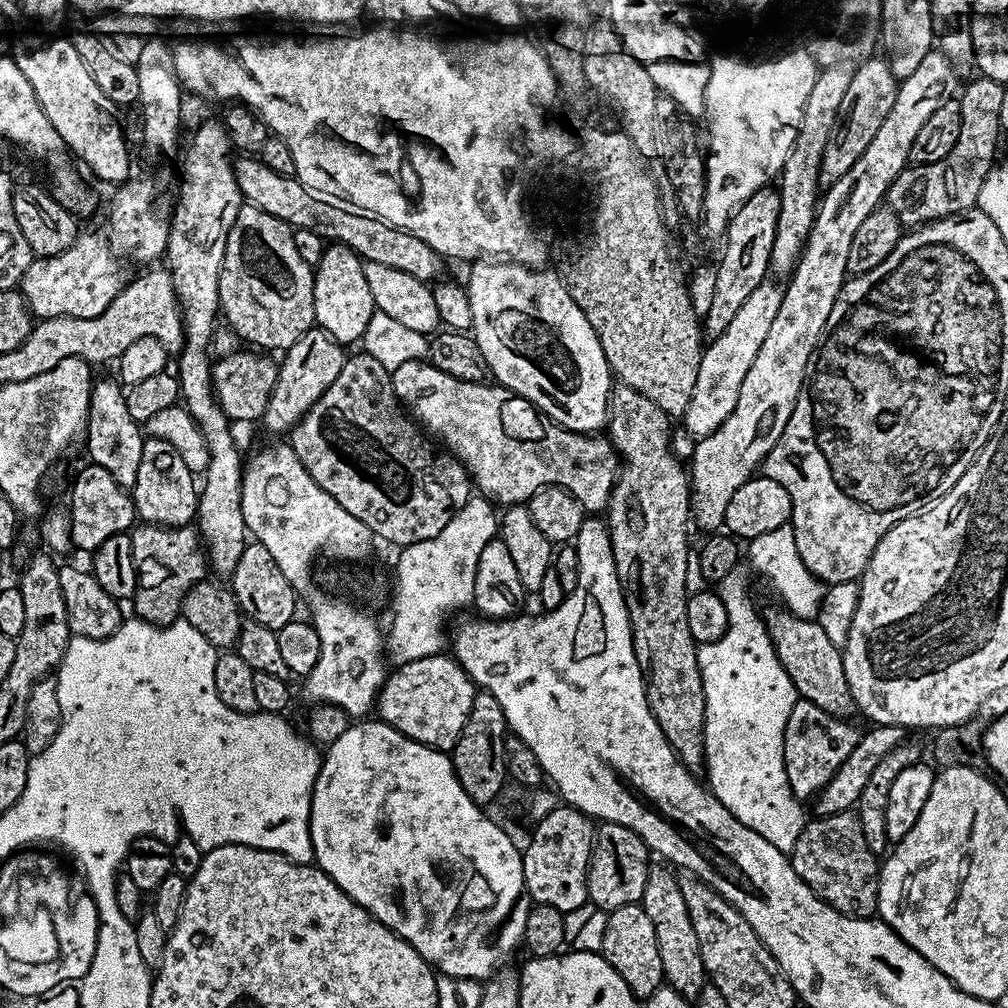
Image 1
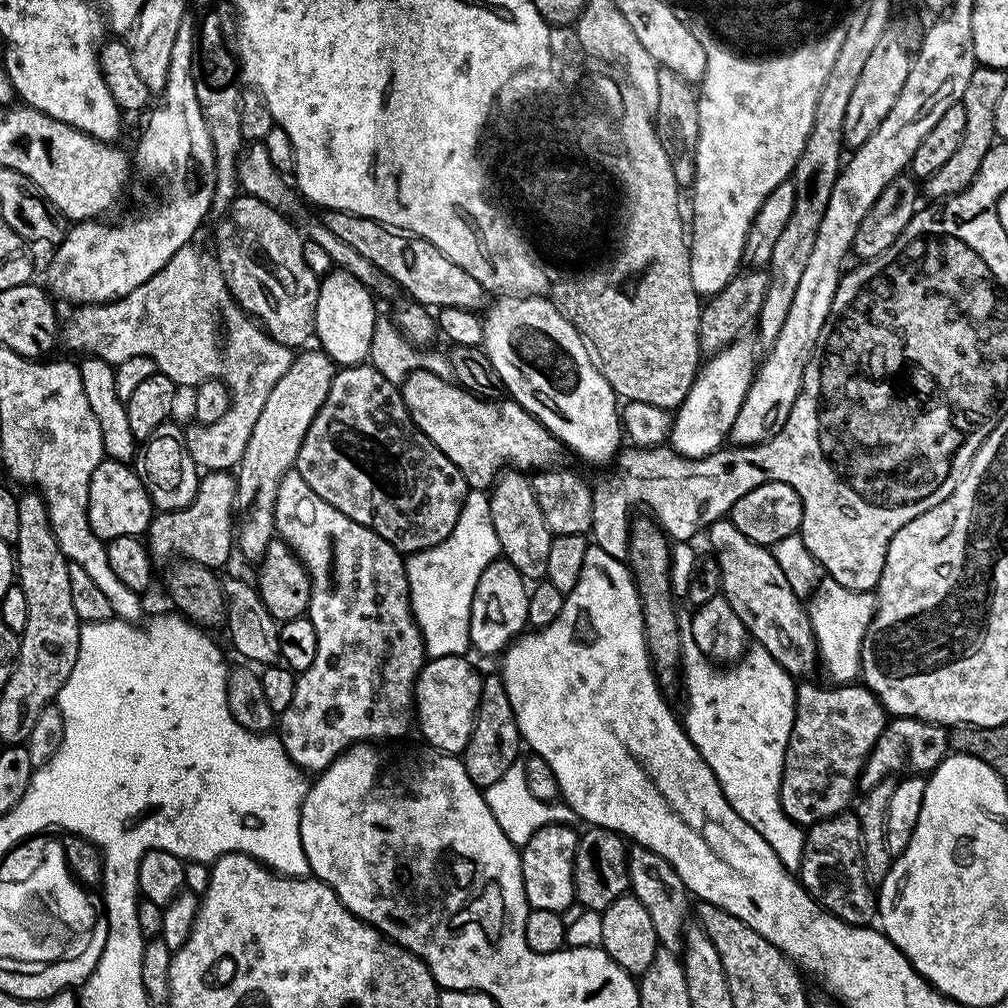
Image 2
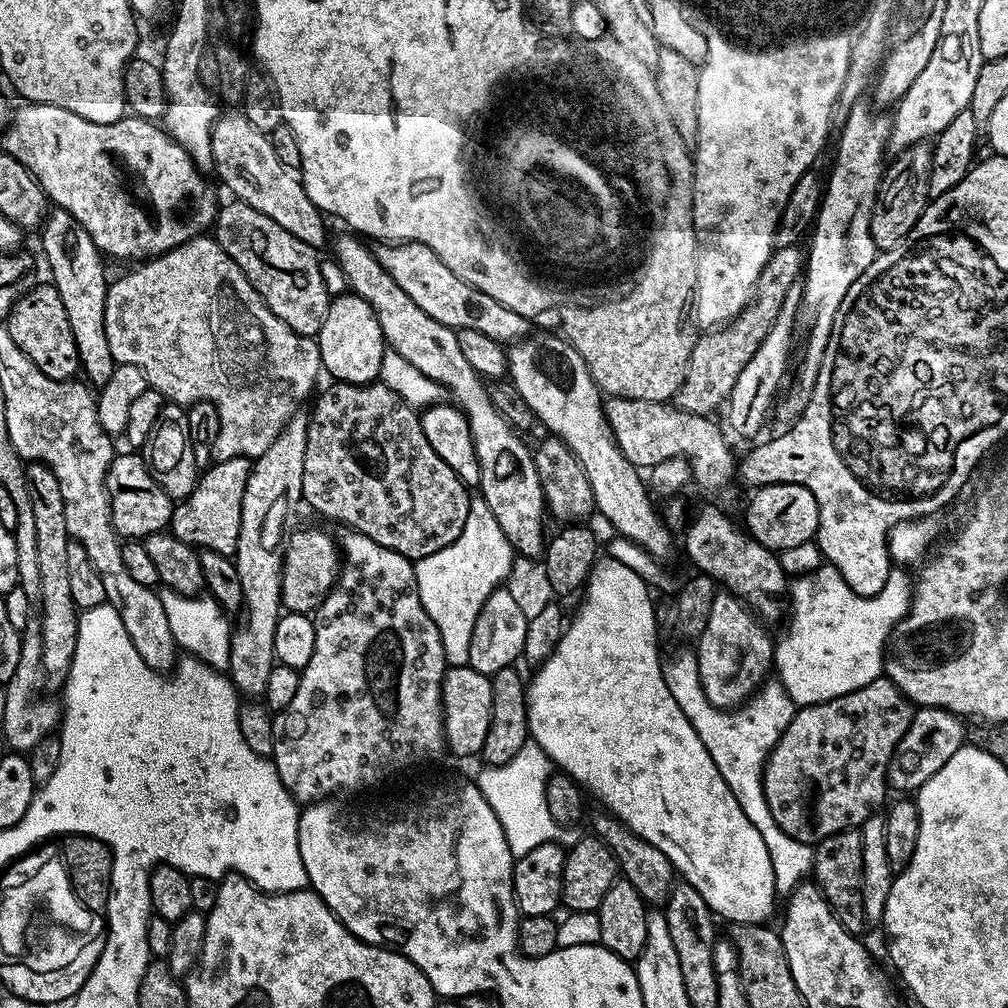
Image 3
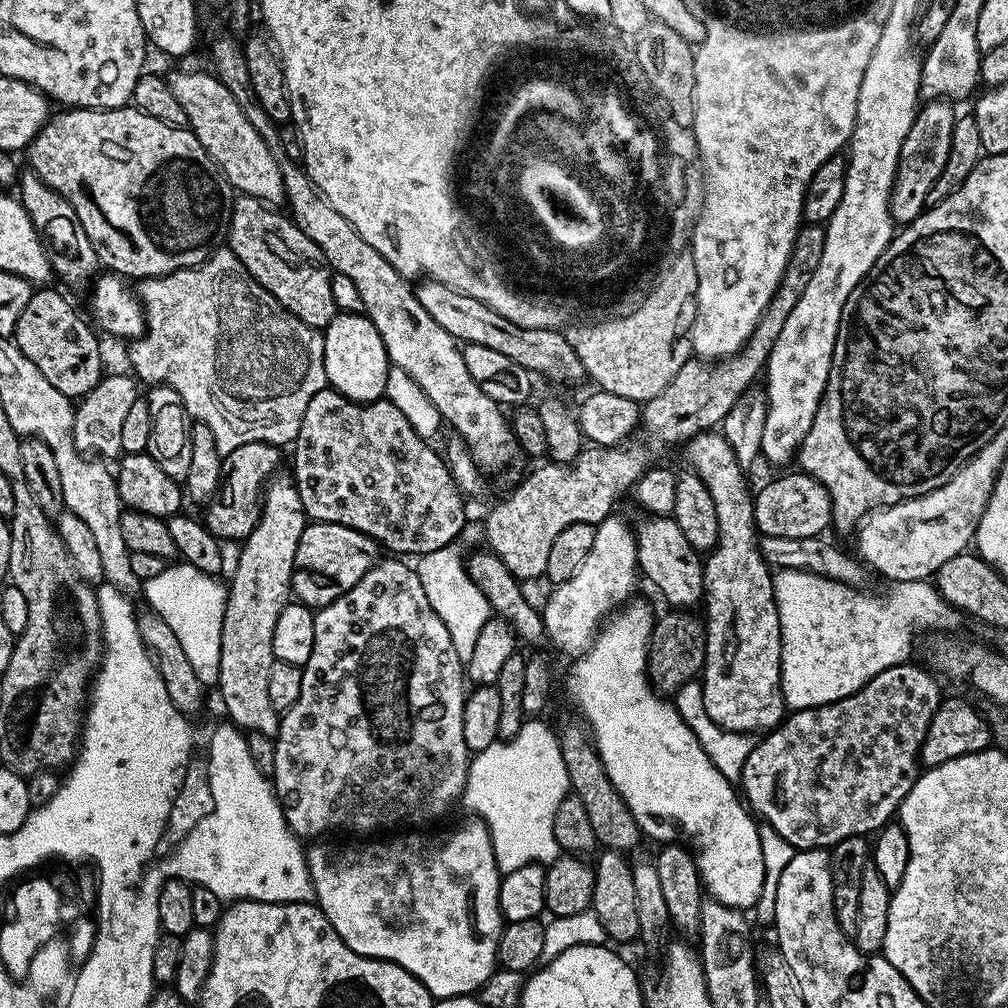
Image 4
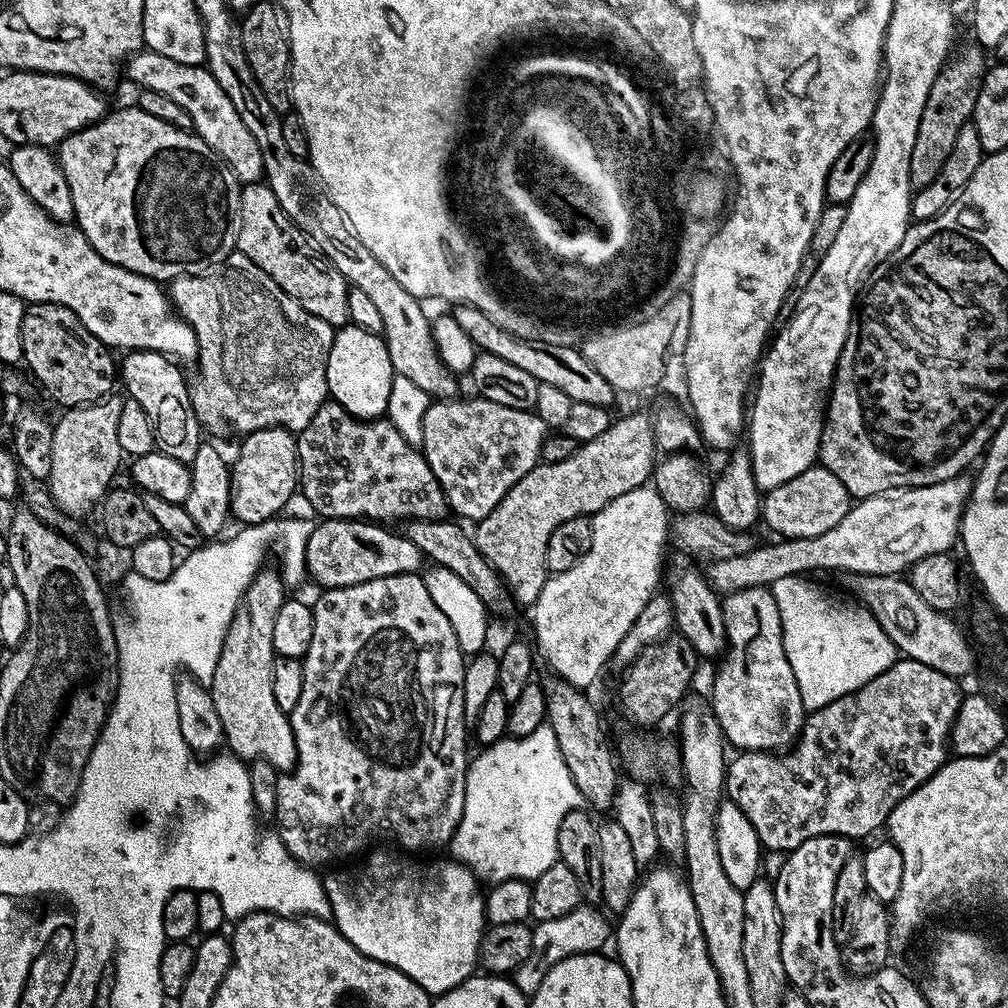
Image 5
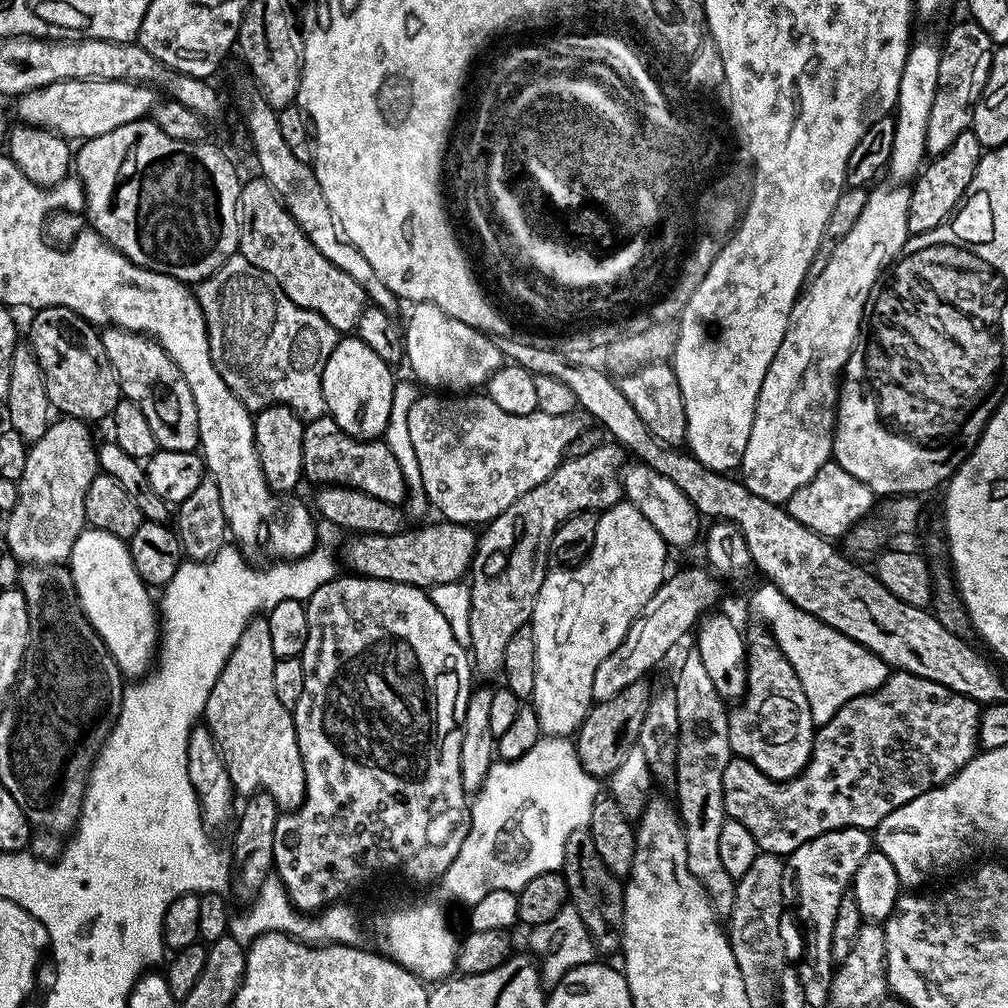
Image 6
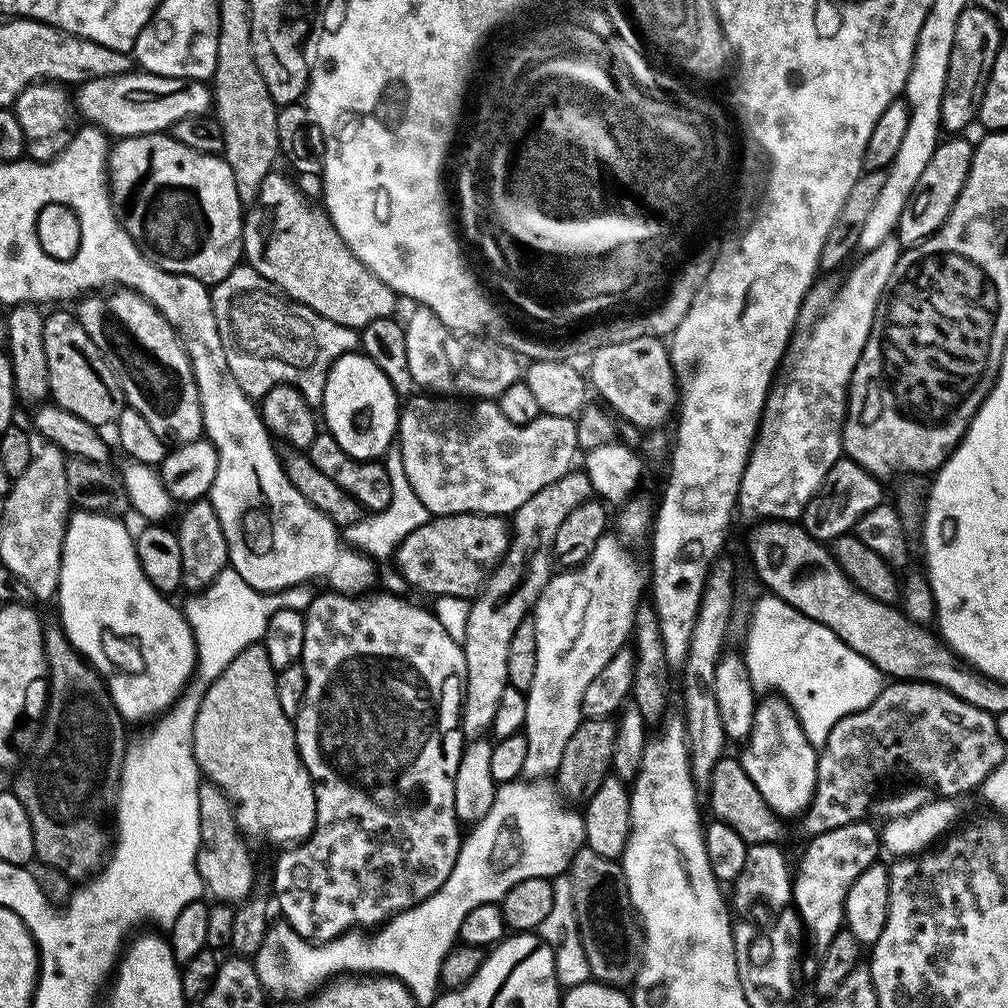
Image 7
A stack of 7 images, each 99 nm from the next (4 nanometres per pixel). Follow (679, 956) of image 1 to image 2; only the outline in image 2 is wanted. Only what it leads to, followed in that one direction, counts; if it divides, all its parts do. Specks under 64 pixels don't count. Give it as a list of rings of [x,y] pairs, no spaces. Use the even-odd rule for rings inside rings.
[[[632,844],[627,849],[627,865],[631,895],[636,896],[642,906],[646,906],[646,914],[650,914],[650,922],[654,922],[659,947],[679,953],[684,947],[688,916],[690,920],[690,893],[682,878],[678,878],[678,870],[674,870],[674,866],[670,866],[662,854],[654,854],[654,850],[640,844]]]

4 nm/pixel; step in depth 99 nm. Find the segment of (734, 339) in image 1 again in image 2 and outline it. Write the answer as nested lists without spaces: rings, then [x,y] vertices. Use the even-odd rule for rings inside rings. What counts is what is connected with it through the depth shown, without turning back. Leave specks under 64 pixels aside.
[[[748,338],[734,341],[731,346],[711,357],[697,373],[685,400],[673,417],[668,437],[673,452],[687,460],[700,459],[717,451],[727,441],[758,369],[757,345],[753,344]]]

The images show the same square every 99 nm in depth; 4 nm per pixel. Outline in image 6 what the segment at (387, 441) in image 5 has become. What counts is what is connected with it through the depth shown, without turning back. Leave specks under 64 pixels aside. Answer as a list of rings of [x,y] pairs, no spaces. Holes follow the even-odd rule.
[[[325,414],[316,420],[309,420],[304,425],[302,438],[302,462],[304,463],[303,479],[309,480],[312,486],[341,484],[347,488],[361,488],[374,498],[382,498],[382,502],[400,506],[405,503],[406,489],[398,462],[388,451],[388,445],[375,440],[357,440],[346,434]]]

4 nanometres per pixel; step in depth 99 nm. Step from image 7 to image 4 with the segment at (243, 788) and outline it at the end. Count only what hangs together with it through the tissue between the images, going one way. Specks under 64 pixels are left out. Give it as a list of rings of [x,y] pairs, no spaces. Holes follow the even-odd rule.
[[[276,474],[269,479],[260,506],[258,526],[242,542],[244,548],[236,560],[236,573],[232,576],[232,584],[228,588],[228,601],[224,607],[222,618],[222,654],[220,655],[220,700],[228,711],[227,719],[245,733],[261,732],[268,737],[275,737],[280,731],[281,713],[274,710],[270,702],[270,666],[273,662],[272,643],[274,642],[274,625],[278,622],[278,614],[292,596],[292,571],[294,570],[294,554],[298,550],[298,538],[302,538],[302,530],[306,523],[302,498],[296,489],[295,479],[291,475]]]

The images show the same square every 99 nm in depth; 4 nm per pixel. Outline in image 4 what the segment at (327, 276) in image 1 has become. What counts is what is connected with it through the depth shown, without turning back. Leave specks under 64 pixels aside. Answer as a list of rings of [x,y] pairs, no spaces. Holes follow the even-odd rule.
[[[340,312],[323,329],[324,367],[328,384],[348,400],[370,404],[385,395],[390,361],[386,346],[367,316],[355,312]]]

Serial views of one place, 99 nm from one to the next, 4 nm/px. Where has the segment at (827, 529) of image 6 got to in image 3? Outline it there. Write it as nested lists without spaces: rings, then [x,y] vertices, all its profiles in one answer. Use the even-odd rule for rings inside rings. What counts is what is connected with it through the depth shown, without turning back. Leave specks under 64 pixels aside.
[[[768,482],[748,500],[748,509],[744,512],[743,527],[752,539],[762,546],[772,549],[777,554],[784,554],[787,548],[800,548],[811,541],[818,530],[818,502],[814,494],[806,486],[798,486],[795,482]]]

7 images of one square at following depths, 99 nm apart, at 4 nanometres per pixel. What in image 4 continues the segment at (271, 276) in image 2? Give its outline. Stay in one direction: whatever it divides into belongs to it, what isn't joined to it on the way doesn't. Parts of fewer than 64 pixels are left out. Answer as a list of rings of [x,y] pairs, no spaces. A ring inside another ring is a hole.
[[[237,195],[232,202],[227,247],[240,259],[242,266],[246,266],[256,283],[274,294],[276,301],[291,316],[306,322],[311,328],[323,330],[338,315],[334,294],[330,294],[333,271],[320,247],[310,242],[295,222],[281,212],[253,196]]]

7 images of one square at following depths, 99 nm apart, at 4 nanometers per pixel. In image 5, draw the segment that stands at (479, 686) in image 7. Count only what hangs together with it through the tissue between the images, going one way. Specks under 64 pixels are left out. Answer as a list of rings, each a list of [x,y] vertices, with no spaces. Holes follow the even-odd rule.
[[[632,412],[621,420],[613,419],[604,433],[593,440],[581,443],[576,452],[570,454],[570,458],[553,464],[537,464],[534,470],[530,470],[530,474],[526,474],[526,478],[519,480],[505,494],[502,502],[498,502],[498,506],[490,510],[490,514],[486,514],[486,518],[482,518],[475,525],[474,539],[478,550],[484,555],[486,562],[490,562],[490,566],[494,566],[496,573],[504,579],[517,605],[535,604],[542,586],[547,582],[550,573],[546,562],[546,546],[550,542],[550,534],[554,534],[554,530],[558,530],[562,522],[570,522],[570,518],[579,516],[591,517],[607,508],[610,502],[614,502],[614,498],[626,494],[626,490],[643,488],[649,483],[658,459],[653,423],[653,417],[649,413],[647,416],[644,412]]]

